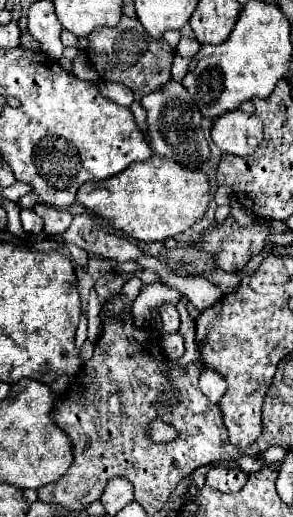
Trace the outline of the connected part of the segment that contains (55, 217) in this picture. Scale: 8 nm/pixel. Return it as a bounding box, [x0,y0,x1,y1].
[33,203,73,235]

